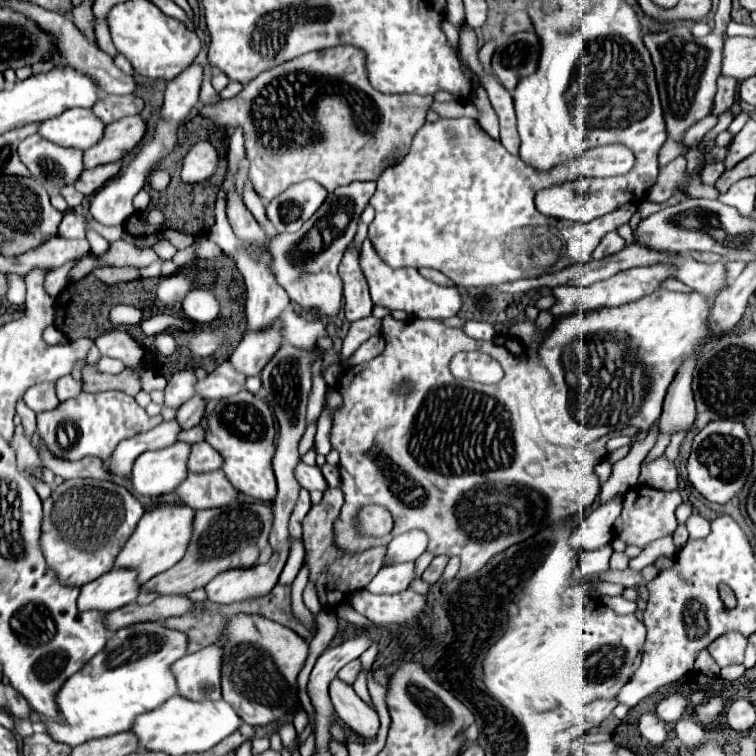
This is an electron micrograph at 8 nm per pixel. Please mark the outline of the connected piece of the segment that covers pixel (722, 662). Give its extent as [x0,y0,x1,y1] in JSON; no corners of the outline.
[708,633,748,667]

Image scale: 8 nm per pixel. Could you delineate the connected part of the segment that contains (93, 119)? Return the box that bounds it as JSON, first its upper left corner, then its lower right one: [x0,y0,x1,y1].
[40,109,106,149]

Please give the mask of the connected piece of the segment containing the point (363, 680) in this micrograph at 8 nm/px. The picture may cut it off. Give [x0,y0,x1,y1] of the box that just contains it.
[352,670,372,705]

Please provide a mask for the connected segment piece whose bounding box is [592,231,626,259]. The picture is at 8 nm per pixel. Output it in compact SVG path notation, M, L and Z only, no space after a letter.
M612 231L612 233L608 233L608 235L602 239L602 243L596 247L596 251L594 251L592 257L594 257L594 259L604 259L606 255L612 255L612 253L620 251L624 245L626 245L624 239L622 239L616 231Z

